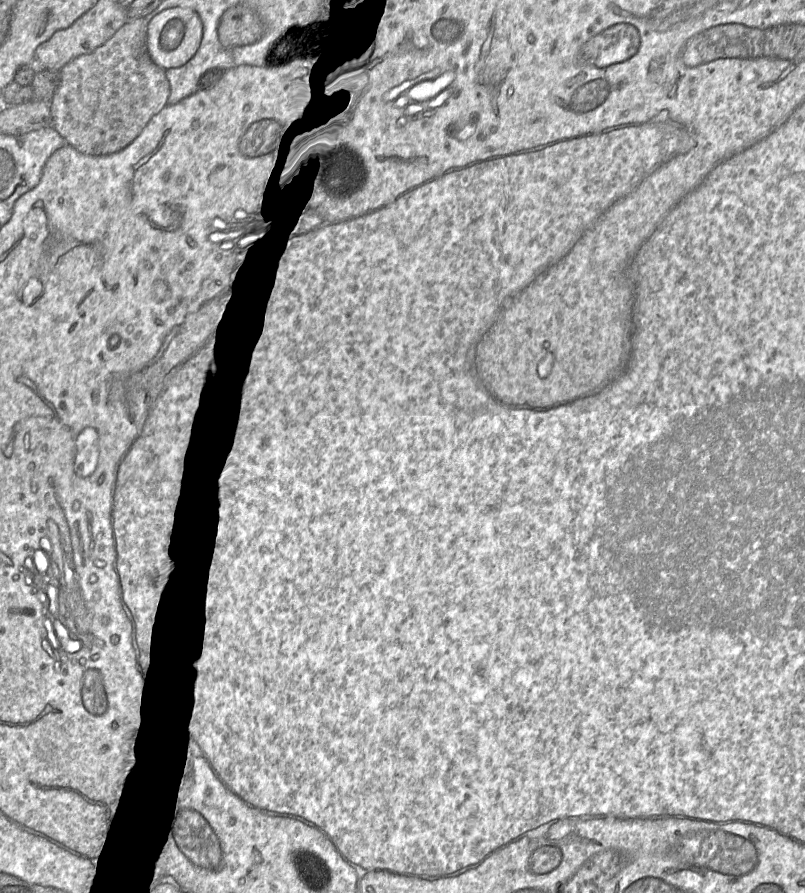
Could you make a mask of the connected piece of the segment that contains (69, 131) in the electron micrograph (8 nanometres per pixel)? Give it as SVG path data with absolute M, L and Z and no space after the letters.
M130 18L105 44L89 54L80 55L71 60L59 71L59 85L50 101L52 128L54 128L68 145L86 155L108 155L119 152L131 144L142 132L150 119L168 105L170 83L165 70L151 59L147 47L148 21L145 18Z

